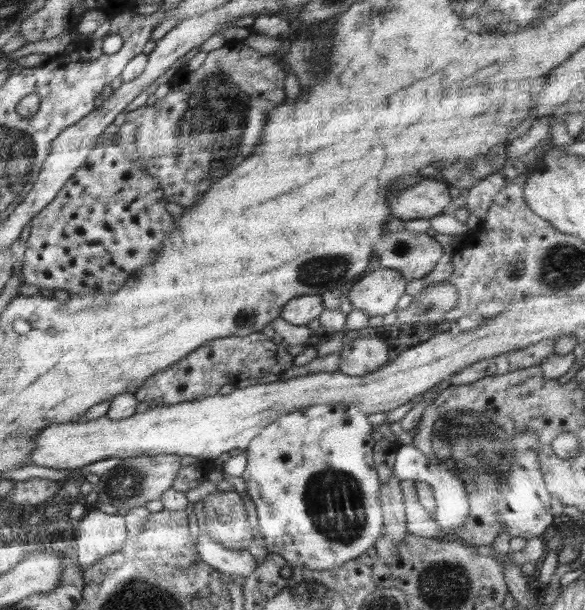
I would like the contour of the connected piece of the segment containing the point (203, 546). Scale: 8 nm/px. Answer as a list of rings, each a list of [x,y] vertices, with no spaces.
[[[206,531],[199,532],[195,545],[204,563],[229,578],[242,580],[258,567],[258,563],[248,550],[227,549],[213,541]]]

